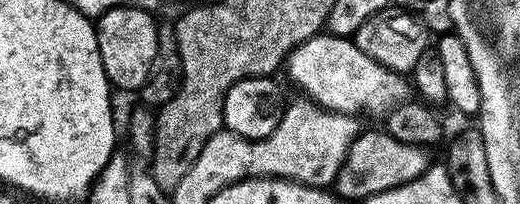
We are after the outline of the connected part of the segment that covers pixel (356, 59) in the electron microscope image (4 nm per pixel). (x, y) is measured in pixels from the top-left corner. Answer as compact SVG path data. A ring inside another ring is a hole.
M322 33L303 41L295 50L289 52L283 64L283 71L319 107L326 111L338 111L344 115L360 116L360 111L369 115L388 116L400 103L410 102L411 83L400 71L392 71L379 61L367 57L353 43L352 38L343 35Z

